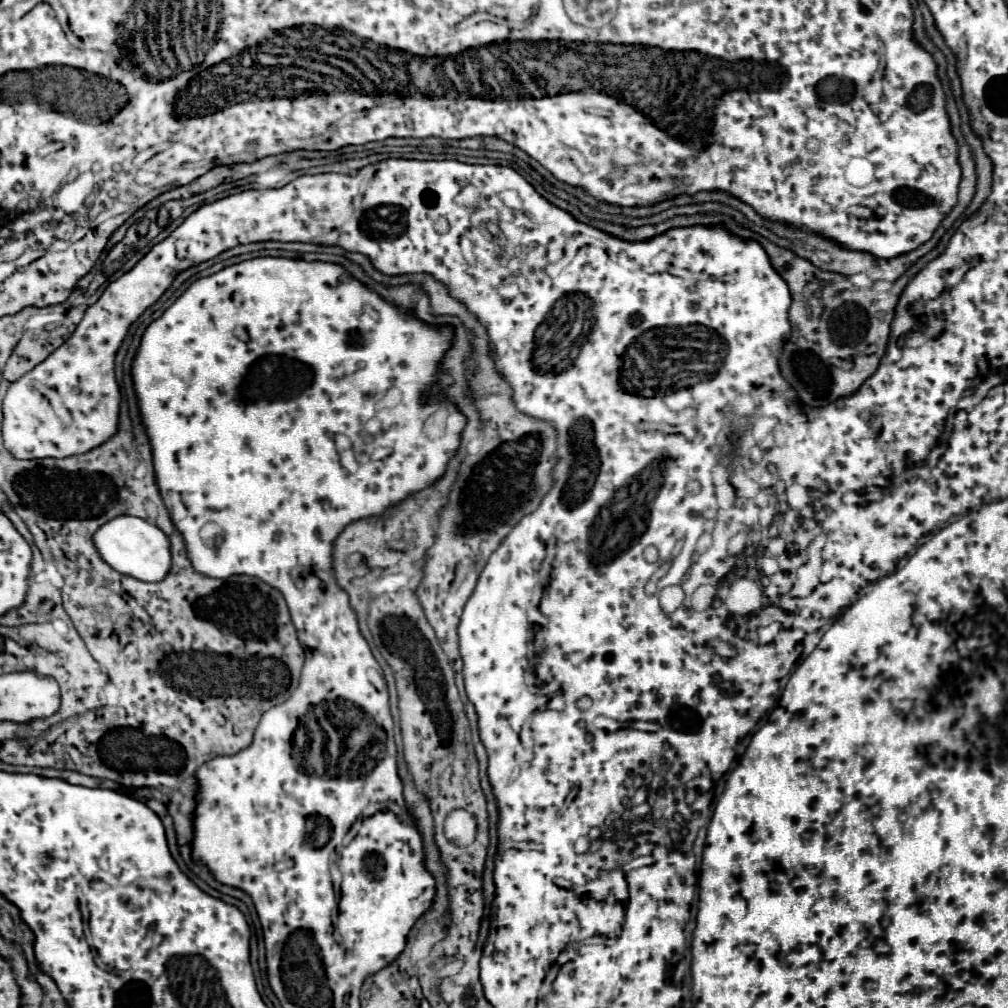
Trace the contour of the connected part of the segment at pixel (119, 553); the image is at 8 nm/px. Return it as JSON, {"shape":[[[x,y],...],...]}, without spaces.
{"shape":[[[121,515],[99,527],[95,533],[95,547],[101,553],[103,561],[107,561],[115,571],[135,577],[139,581],[157,583],[165,579],[165,575],[171,571],[171,547],[169,537],[151,521],[145,521],[141,517]]]}

